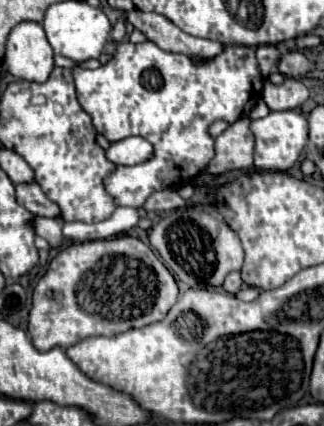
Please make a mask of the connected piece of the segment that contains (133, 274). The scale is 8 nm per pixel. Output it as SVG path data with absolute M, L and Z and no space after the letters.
M113 237L103 241L87 241L71 245L51 261L47 273L39 279L33 297L31 297L31 313L29 313L29 335L33 339L35 349L51 351L53 347L69 349L89 335L117 335L129 329L145 327L149 323L157 323L165 319L169 309L177 301L177 283L167 267L159 261L149 245L133 237Z

